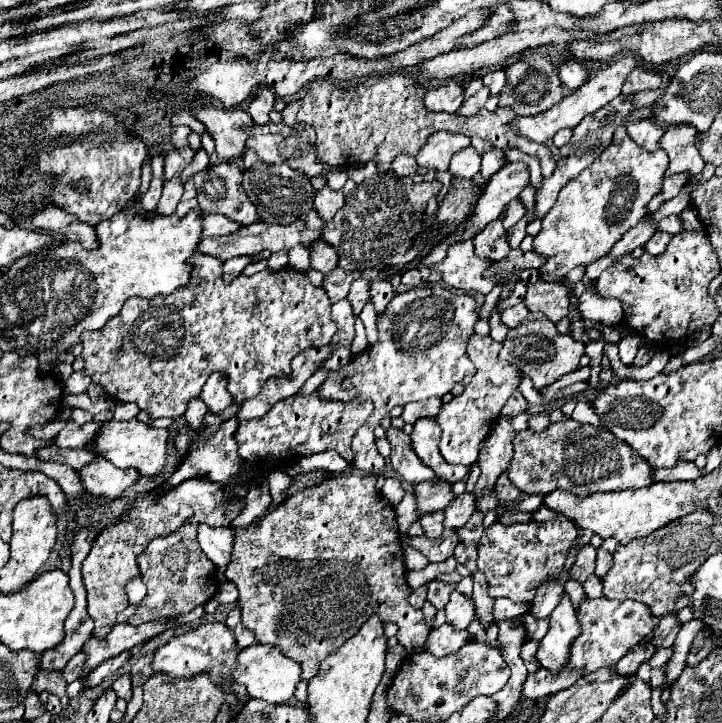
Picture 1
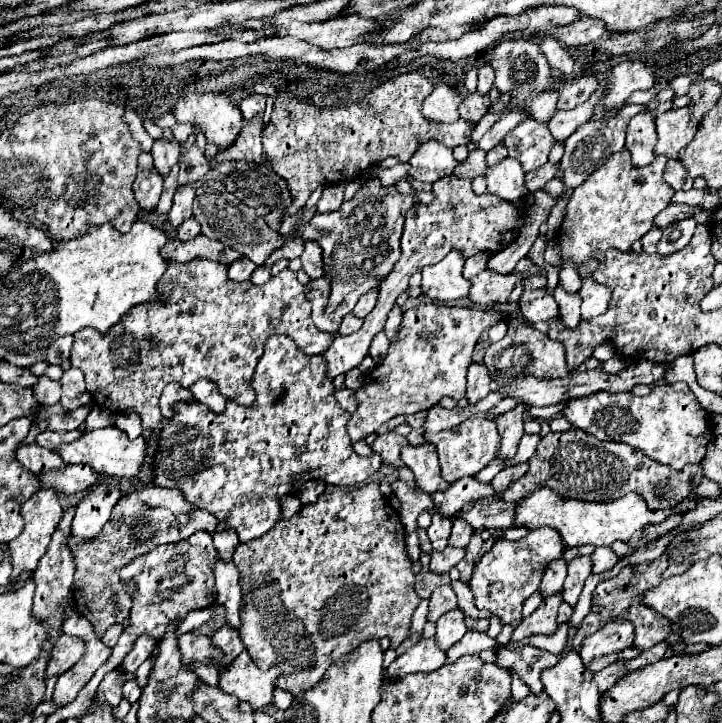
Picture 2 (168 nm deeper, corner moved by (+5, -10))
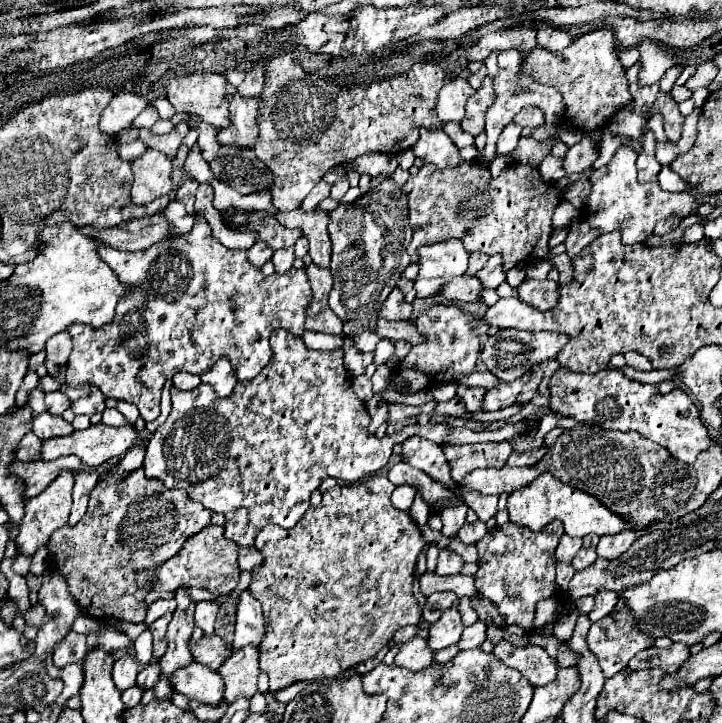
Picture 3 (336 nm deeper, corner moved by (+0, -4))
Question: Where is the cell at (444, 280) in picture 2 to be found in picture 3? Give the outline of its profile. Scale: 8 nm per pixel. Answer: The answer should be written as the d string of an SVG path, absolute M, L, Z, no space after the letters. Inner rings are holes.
M457 238L423 246L419 252L419 276L415 278L417 298L439 296L449 280L465 274L467 260L469 252Z

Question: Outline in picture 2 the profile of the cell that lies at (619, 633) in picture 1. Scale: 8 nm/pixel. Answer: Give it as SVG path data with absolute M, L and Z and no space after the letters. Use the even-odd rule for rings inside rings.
M614 620L584 640L580 658L584 660L584 664L588 664L598 656L620 652L632 646L632 642L634 642L634 626L626 620Z

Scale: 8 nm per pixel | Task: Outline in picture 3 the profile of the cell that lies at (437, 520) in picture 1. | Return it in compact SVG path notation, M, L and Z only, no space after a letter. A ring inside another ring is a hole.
M461 504L457 508L445 508L441 512L441 520L443 520L443 528L441 528L441 534L451 538L457 534L457 530L465 524L465 514L467 514L467 506Z

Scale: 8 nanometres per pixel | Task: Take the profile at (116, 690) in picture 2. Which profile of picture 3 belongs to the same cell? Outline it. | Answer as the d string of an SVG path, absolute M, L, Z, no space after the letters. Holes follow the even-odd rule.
M125 654L119 660L115 660L115 666L113 666L113 682L115 682L115 686L119 690L127 690L129 686L135 686L137 670L139 670L139 664L129 654Z

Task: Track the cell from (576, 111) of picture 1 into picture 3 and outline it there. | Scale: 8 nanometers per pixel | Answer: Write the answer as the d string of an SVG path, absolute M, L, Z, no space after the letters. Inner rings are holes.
M645 40L639 44L639 64L639 86L651 86L659 82L671 66L675 66L675 58L667 54L659 44Z

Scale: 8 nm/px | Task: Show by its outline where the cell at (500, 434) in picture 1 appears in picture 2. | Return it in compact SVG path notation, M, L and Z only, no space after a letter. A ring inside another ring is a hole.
M518 402L516 408L498 416L496 424L498 424L498 432L502 436L502 446L500 446L498 458L512 458L516 454L518 442L524 436L524 426L522 426L524 424L524 412L526 412L526 406L522 402Z

